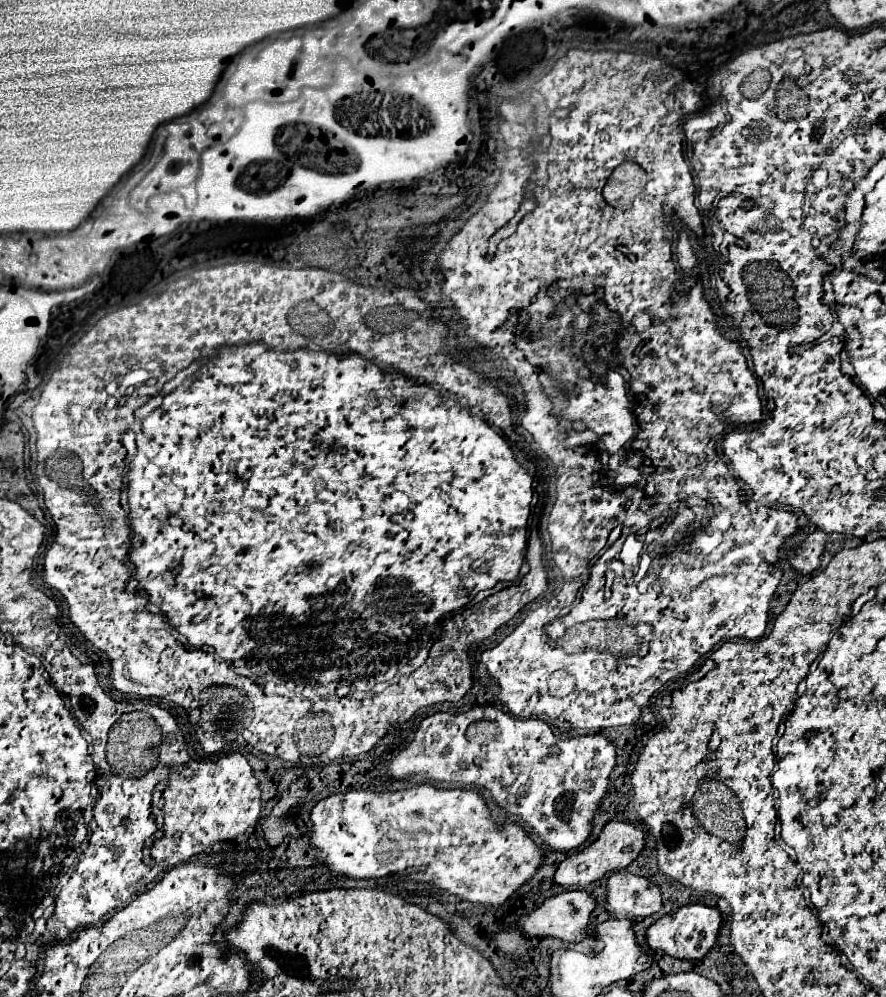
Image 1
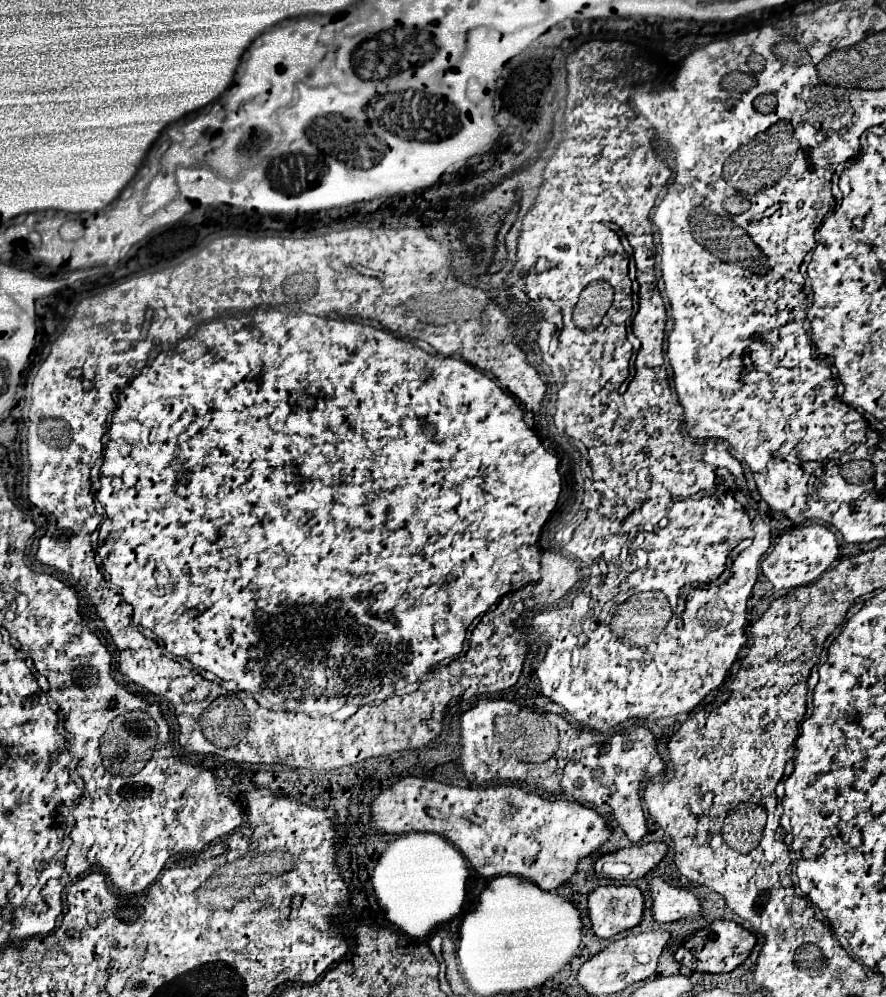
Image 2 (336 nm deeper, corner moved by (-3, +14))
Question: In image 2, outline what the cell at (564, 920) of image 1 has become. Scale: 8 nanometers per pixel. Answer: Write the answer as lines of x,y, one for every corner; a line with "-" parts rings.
601,886
589,894
589,916
599,938
613,938
641,924
645,898
635,886

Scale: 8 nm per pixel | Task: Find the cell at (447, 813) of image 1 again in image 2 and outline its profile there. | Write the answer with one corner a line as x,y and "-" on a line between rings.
409,776
383,790
373,800
371,810
371,826
377,830
387,834
439,834
467,858
479,876
517,874
545,890
565,884
577,872
577,864
597,854
611,836
607,822
595,810
577,802
549,802
517,786
459,788

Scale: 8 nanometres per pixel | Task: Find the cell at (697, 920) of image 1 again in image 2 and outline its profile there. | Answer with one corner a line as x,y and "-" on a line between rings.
717,920
713,922
709,928
703,930
705,934
705,948
701,952
697,950
685,950
683,946
675,952
675,960
681,962
683,966
695,970
695,972
709,972
709,974
721,974
721,972
731,972
735,970
739,964
745,962
745,958
751,954
757,938
741,928
735,922
725,922
725,920

